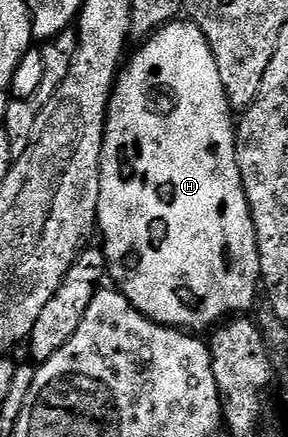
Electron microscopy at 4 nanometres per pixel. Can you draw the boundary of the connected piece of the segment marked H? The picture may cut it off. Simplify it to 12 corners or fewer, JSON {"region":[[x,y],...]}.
{"region":[[177,18],[130,56],[96,218],[111,283],[193,334],[262,284],[234,109]]}

